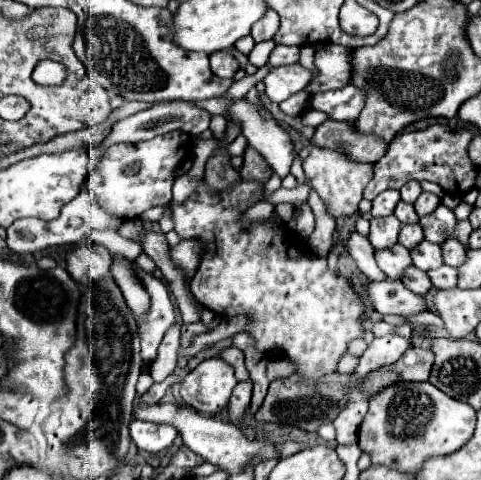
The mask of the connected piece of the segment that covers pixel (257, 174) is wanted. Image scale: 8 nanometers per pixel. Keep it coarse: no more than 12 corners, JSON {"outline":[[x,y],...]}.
{"outline":[[246,147],[242,179],[266,183],[272,167],[258,151]]}

